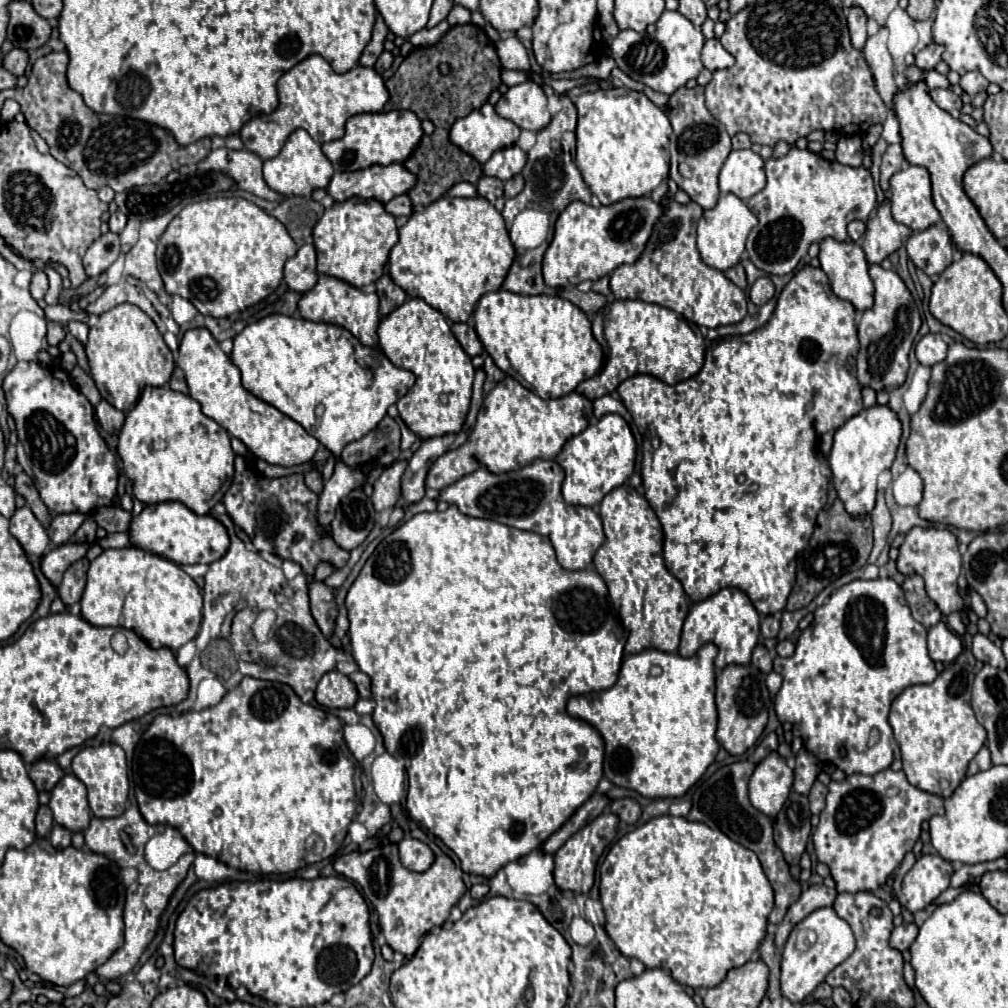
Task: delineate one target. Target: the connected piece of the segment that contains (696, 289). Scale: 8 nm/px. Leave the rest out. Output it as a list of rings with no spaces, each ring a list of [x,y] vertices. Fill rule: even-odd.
[[[662,183],[652,191],[652,201],[664,207],[662,217],[654,223],[646,249],[632,265],[620,265],[610,275],[610,289],[616,299],[640,299],[668,307],[688,321],[704,327],[720,327],[742,321],[746,315],[746,293],[736,287],[722,271],[708,267],[696,247],[696,225],[702,207],[694,201],[680,205],[668,197],[668,185]]]

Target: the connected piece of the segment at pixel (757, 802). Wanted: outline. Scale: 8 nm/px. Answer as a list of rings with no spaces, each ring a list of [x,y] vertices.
[[[768,753],[754,769],[748,789],[750,789],[750,803],[766,813],[768,817],[776,817],[782,809],[784,801],[788,799],[792,787],[794,773],[786,765],[786,761],[776,753]]]

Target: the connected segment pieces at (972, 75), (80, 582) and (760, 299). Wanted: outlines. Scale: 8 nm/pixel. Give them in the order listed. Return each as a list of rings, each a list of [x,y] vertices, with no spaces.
[[[970,71],[970,73],[966,73],[966,75],[960,77],[960,87],[962,87],[970,97],[974,97],[976,93],[986,91],[988,79],[986,79],[982,73],[978,73],[978,71]]]
[[[84,557],[74,565],[70,565],[62,575],[62,581],[58,585],[58,595],[66,605],[74,605],[80,601],[86,587],[86,571],[88,571],[88,559]]]
[[[760,277],[750,287],[750,301],[754,305],[764,305],[768,299],[772,299],[772,295],[774,295],[774,283],[770,281],[770,277]]]

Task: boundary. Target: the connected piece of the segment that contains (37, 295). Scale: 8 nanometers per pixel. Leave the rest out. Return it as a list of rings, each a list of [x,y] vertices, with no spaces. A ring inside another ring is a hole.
[[[36,271],[32,277],[32,283],[30,283],[30,293],[38,301],[46,295],[46,291],[48,291],[48,277],[44,271]]]

